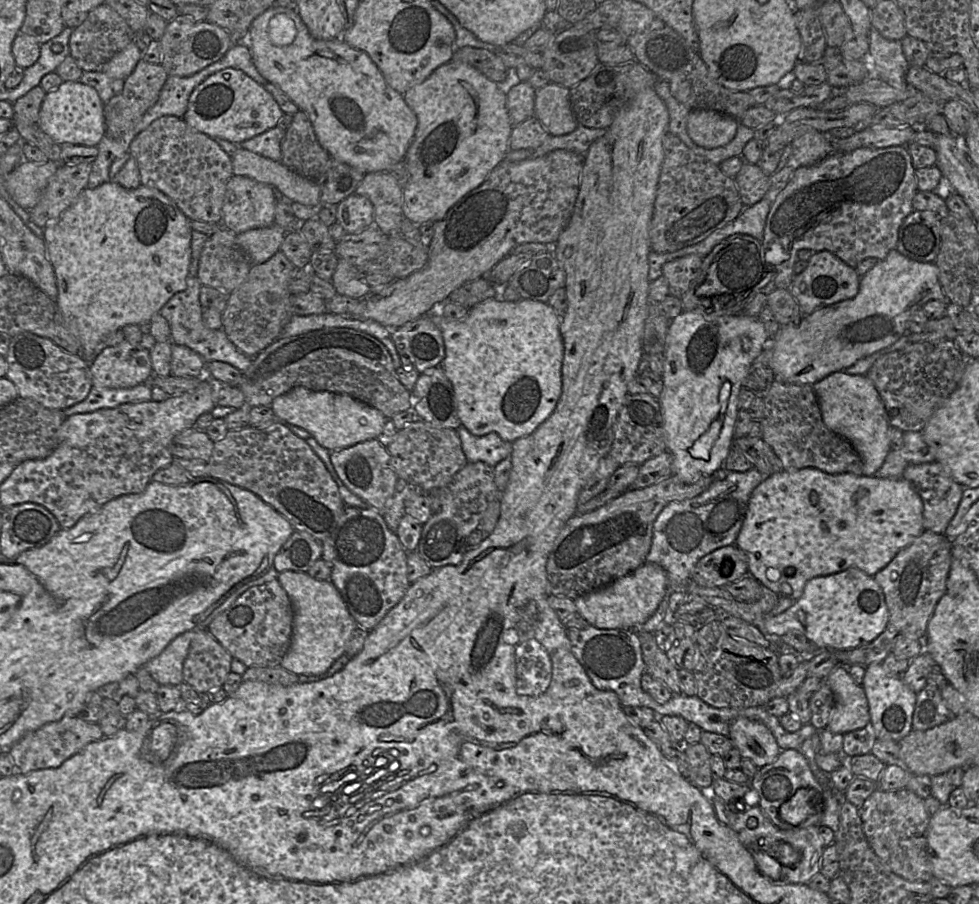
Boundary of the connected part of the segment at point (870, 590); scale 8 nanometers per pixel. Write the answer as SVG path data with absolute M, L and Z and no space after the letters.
M850 567L844 571L809 580L802 596L783 613L766 615L765 630L769 635L783 636L790 631L799 631L819 649L855 649L877 638L889 623L889 611L885 596L875 579L858 568Z

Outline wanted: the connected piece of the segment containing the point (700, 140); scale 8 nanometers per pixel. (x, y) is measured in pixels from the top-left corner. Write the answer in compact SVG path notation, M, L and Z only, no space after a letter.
M693 109L687 117L687 132L698 146L714 149L733 140L739 122L715 110Z

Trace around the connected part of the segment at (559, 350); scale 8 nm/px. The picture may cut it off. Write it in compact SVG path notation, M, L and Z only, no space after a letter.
M520 298L517 301L486 299L474 305L466 318L451 320L428 316L442 331L445 357L441 364L450 380L461 424L475 436L497 433L503 440L515 440L534 432L556 408L562 393L564 343L560 317L547 302Z

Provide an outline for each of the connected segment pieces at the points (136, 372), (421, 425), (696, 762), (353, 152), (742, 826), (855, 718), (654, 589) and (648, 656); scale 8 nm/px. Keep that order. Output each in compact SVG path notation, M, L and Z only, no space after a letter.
M123 340L114 347L102 349L90 362L92 387L94 388L132 388L142 384L153 375L150 351L141 347L140 343L130 344Z
M420 419L398 431L395 440L387 449L390 465L397 476L423 489L446 487L456 473L468 463L456 430L436 427Z
M698 742L683 747L689 764L688 781L703 791L710 791L712 785L711 754Z
M275 4L252 21L245 44L258 72L307 113L318 141L330 157L363 173L389 173L391 166L405 159L418 127L417 115L405 102L404 96L386 82L382 72L366 52L351 47L342 38L313 38L298 11Z
M759 805L743 812L733 812L729 827L735 831L742 845L752 854L758 868L774 880L805 884L820 873L821 858L825 846L818 827L782 830L767 818Z
M837 665L825 678L825 683L835 697L835 705L826 728L840 734L862 729L870 722L864 689L854 682L847 667L850 666Z
M643 563L627 575L610 584L572 599L580 614L589 625L600 629L635 630L657 610L667 594L667 574L655 563Z
M639 631L637 633L646 671L664 683L673 695L681 694L678 676L679 669L668 658L666 652L660 650L656 643L654 633L646 631Z

